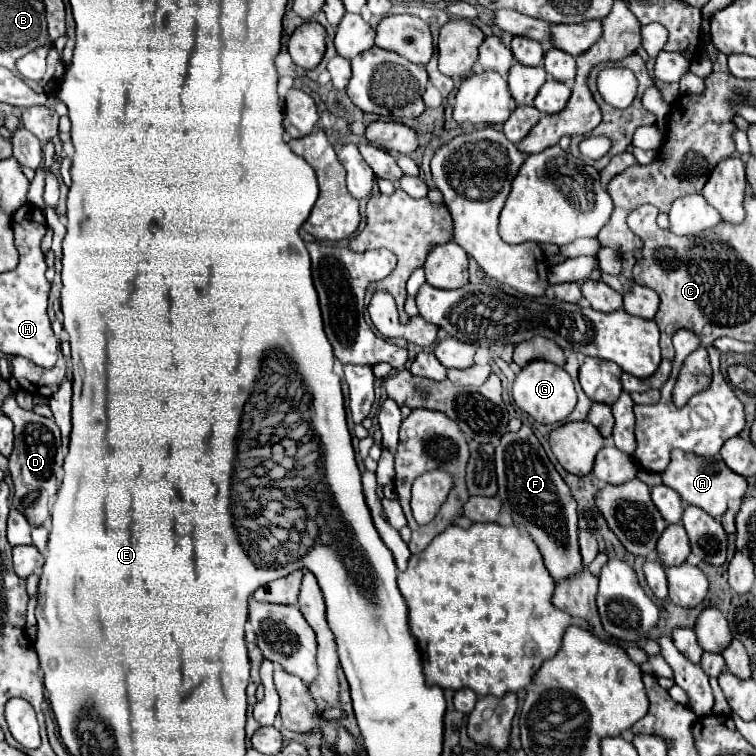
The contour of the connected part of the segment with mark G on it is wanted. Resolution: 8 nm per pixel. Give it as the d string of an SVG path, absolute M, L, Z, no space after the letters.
M533 361L517 373L513 383L513 399L519 409L529 413L539 423L561 423L571 415L577 405L573 379L563 367L557 367L549 361Z

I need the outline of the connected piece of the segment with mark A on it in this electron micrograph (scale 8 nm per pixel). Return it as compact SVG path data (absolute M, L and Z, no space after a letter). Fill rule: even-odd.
M675 449L671 453L671 463L661 473L661 479L663 479L663 485L675 489L681 495L683 503L697 505L715 519L719 519L727 511L729 501L743 499L745 491L747 491L747 479L743 475L733 473L723 463L723 459L719 455L715 455L715 457L699 457L699 455L693 455L693 453L679 451L679 449Z

